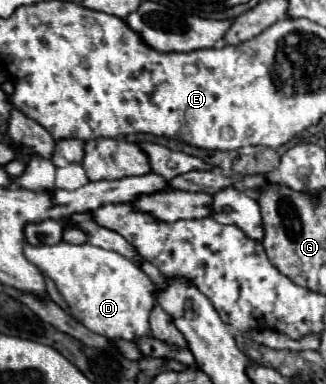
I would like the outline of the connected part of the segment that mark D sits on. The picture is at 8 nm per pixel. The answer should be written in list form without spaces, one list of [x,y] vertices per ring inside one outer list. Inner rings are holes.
[[[26,245],[26,257],[44,271],[66,299],[72,315],[90,331],[108,339],[136,341],[136,337],[150,335],[148,315],[156,305],[156,287],[150,277],[130,259],[116,251],[106,251],[94,245],[58,245],[34,247]]]

